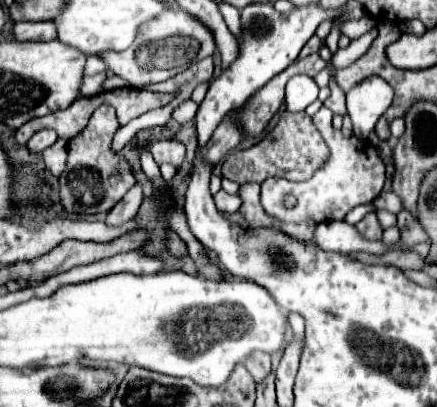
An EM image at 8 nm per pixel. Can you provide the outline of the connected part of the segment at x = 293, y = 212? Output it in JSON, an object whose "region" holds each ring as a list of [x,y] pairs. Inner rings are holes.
{"region":[[[321,107],[313,115],[313,123],[323,135],[325,143],[331,149],[329,161],[309,179],[303,183],[295,183],[289,179],[269,177],[265,183],[261,183],[261,205],[267,215],[287,221],[287,223],[303,223],[303,221],[337,221],[343,219],[353,207],[371,203],[383,189],[385,183],[385,163],[379,157],[377,149],[371,141],[359,141],[357,137],[345,137],[339,129],[333,129],[331,125],[331,111],[327,107]],[[287,193],[293,193],[297,197],[297,207],[285,209],[283,197]]]}

